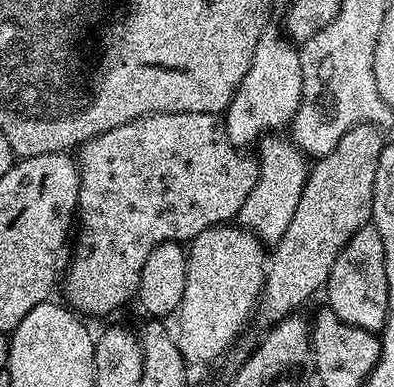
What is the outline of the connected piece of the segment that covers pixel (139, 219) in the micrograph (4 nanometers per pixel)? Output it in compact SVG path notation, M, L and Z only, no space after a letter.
M145 114L142 118L132 120L128 124L120 124L120 128L112 128L100 136L93 138L81 147L80 164L82 167L82 189L78 196L80 218L82 214L82 243L78 246L78 255L74 258L74 267L70 270L70 278L76 282L80 290L90 290L88 296L94 309L114 310L126 301L133 299L138 293L138 285L142 279L144 260L157 246L166 243L189 244L200 232L210 229L211 226L229 223L237 219L240 204L248 200L252 188L258 179L258 165L253 161L242 162L239 151L226 136L226 127L216 114Z

